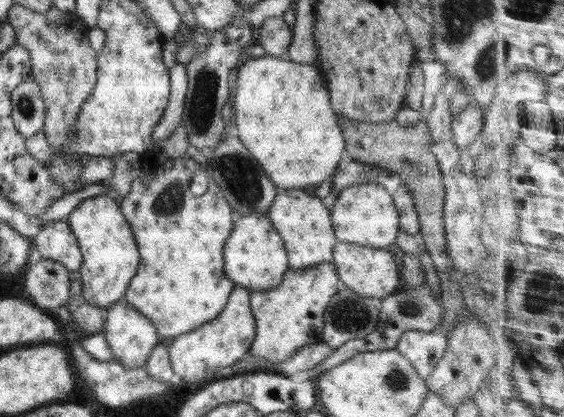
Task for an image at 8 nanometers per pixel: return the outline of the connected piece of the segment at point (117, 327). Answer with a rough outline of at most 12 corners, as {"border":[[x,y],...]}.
{"border":[[125,299],[106,308],[101,333],[114,368],[145,366],[162,342]]}

